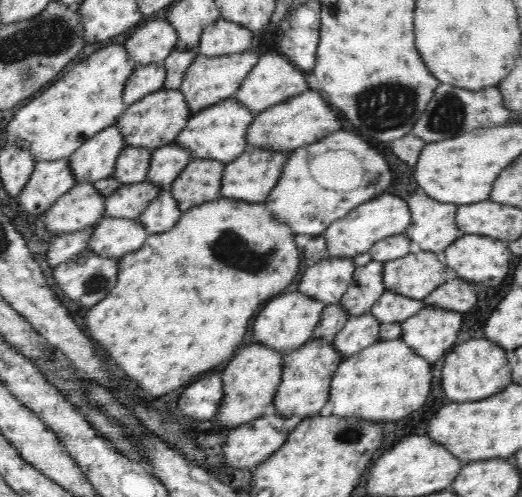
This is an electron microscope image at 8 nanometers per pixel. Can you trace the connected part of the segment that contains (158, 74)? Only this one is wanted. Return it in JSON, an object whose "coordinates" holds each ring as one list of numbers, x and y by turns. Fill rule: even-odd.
{"coordinates":[[163,64,135,66,129,75,123,91,122,100,128,107,152,92,164,88,166,68]]}

